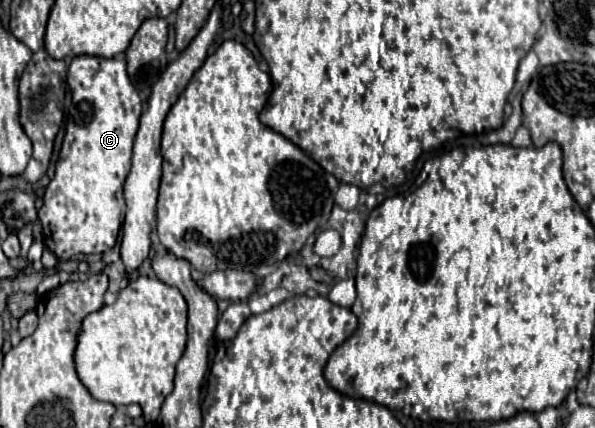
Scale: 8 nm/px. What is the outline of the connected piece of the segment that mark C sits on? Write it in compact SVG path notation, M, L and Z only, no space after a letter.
M90 55L74 57L68 67L68 85L72 89L72 105L68 107L66 135L62 141L60 157L56 161L54 177L44 193L44 207L38 213L38 219L42 223L44 245L60 261L68 261L76 255L100 255L116 245L116 237L124 221L122 185L130 169L132 143L142 113L140 95L128 77L126 61L122 57L114 59Z

